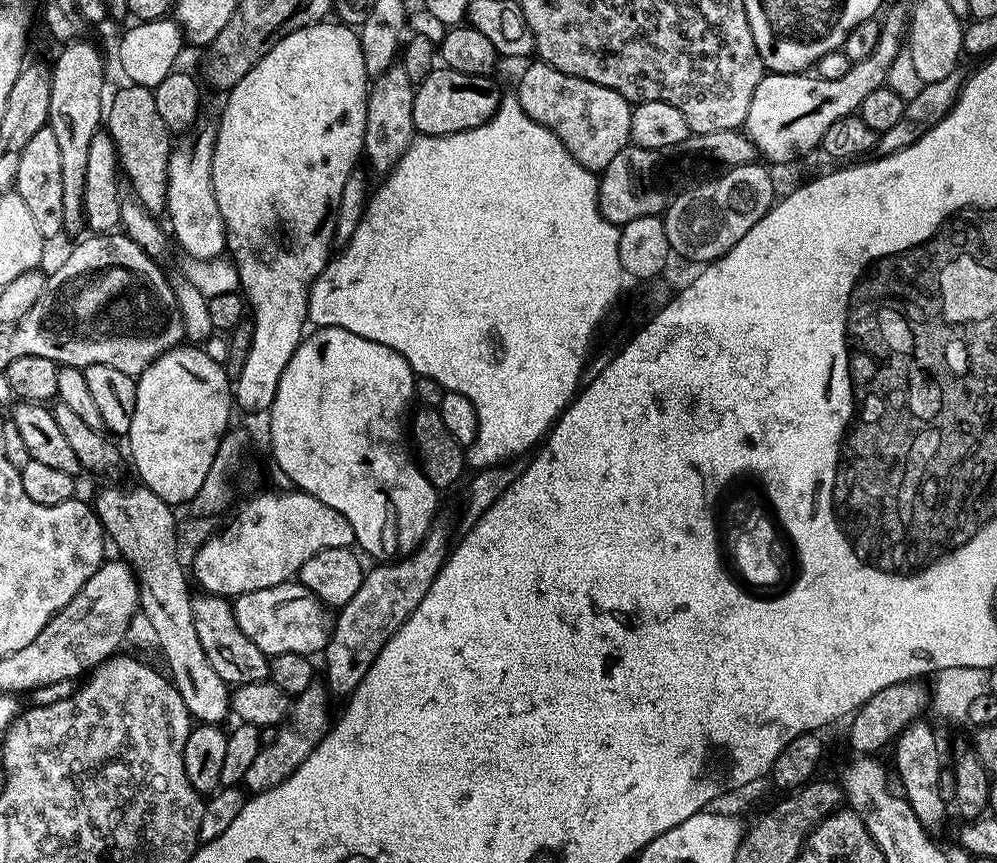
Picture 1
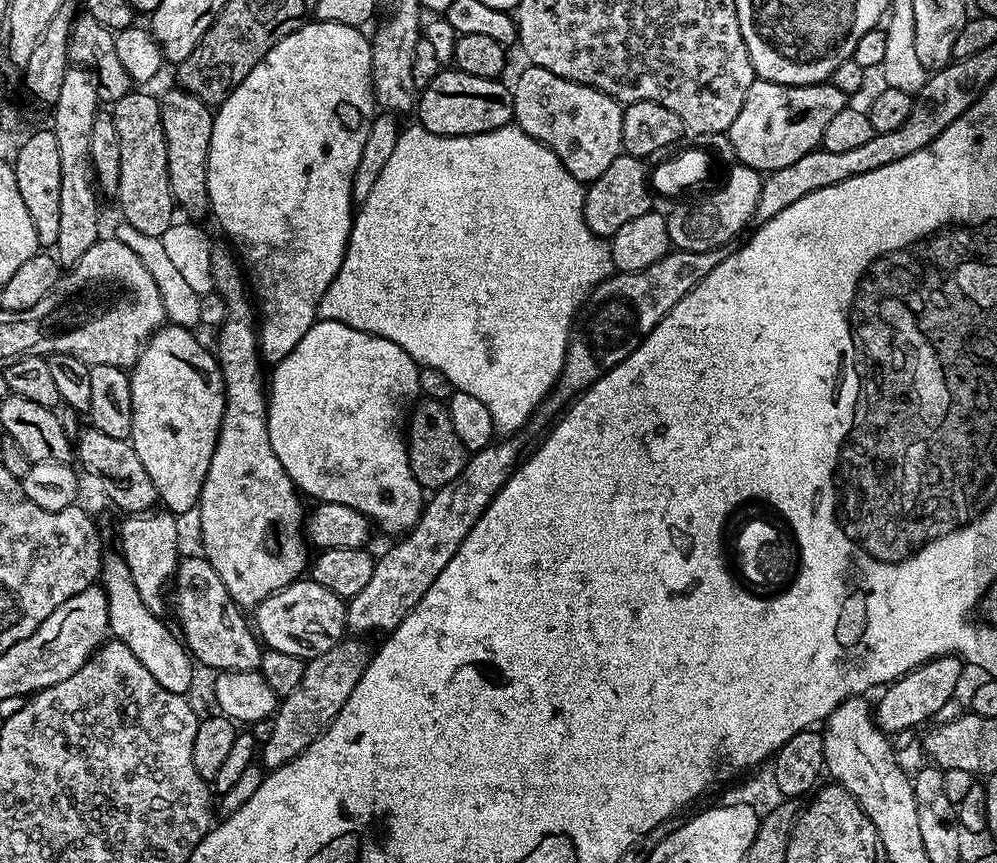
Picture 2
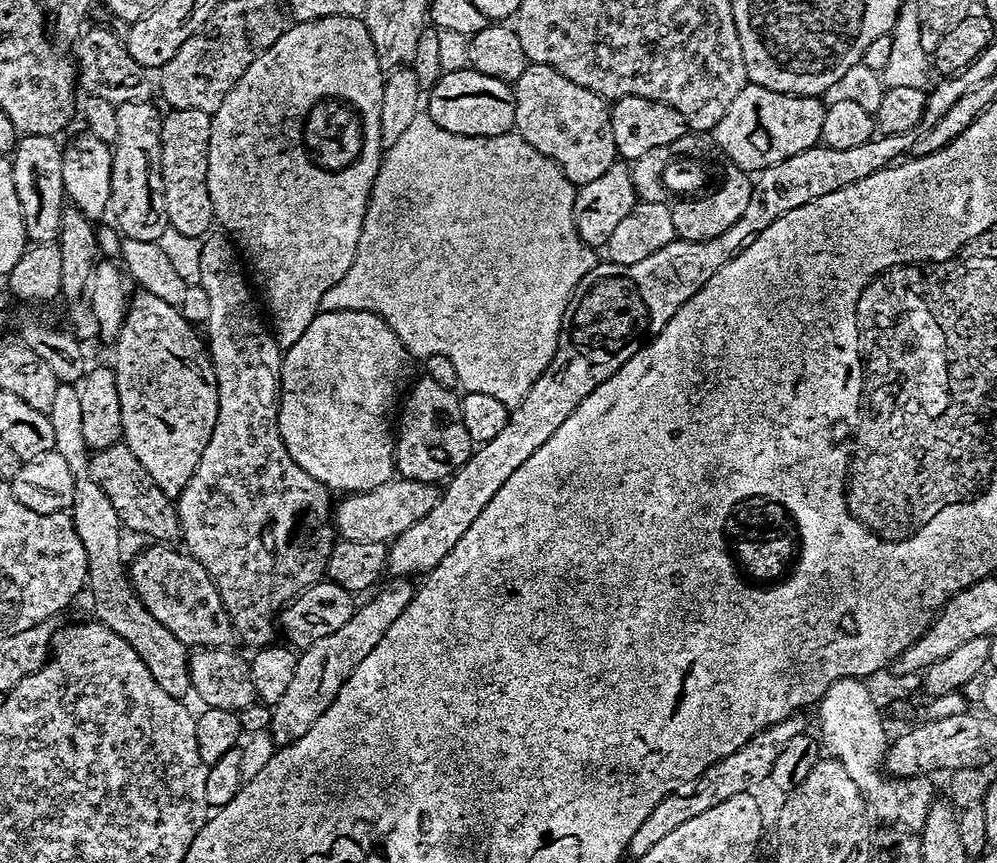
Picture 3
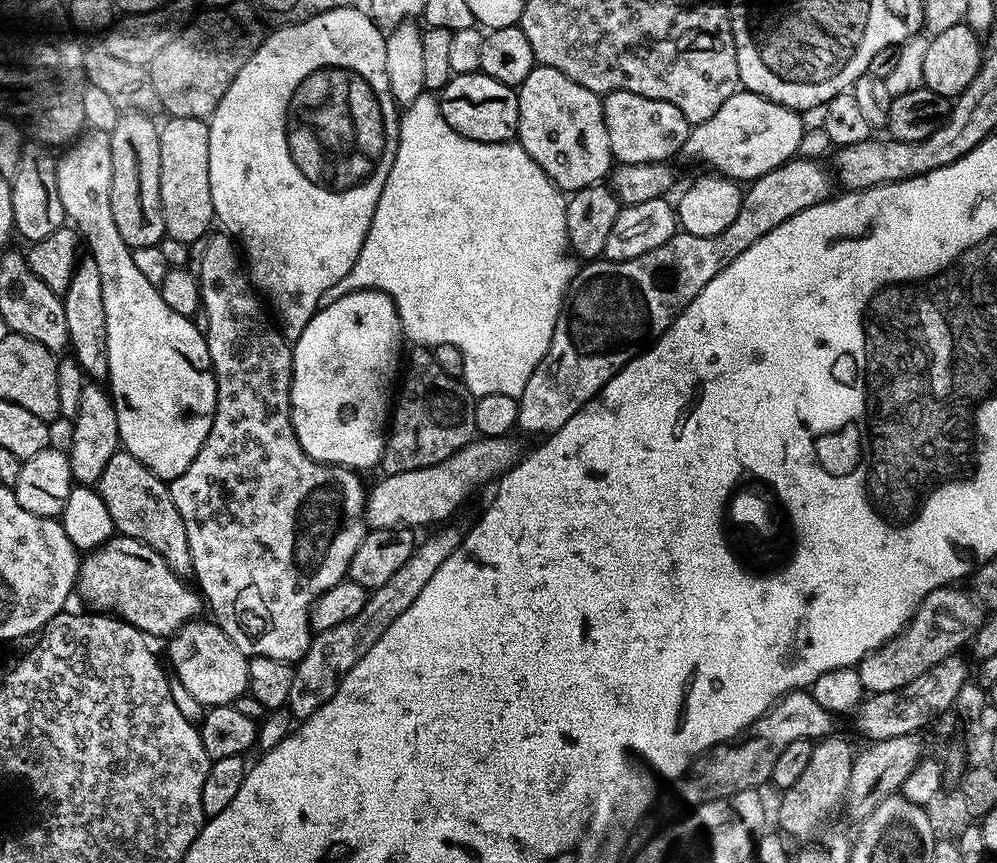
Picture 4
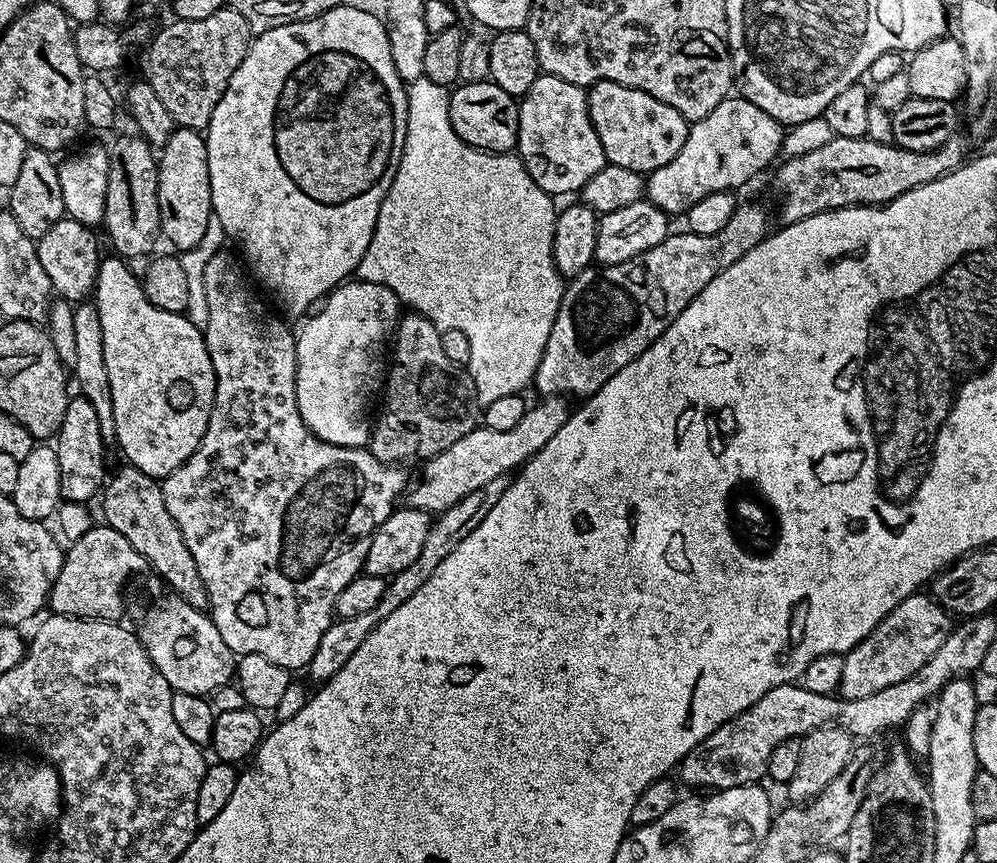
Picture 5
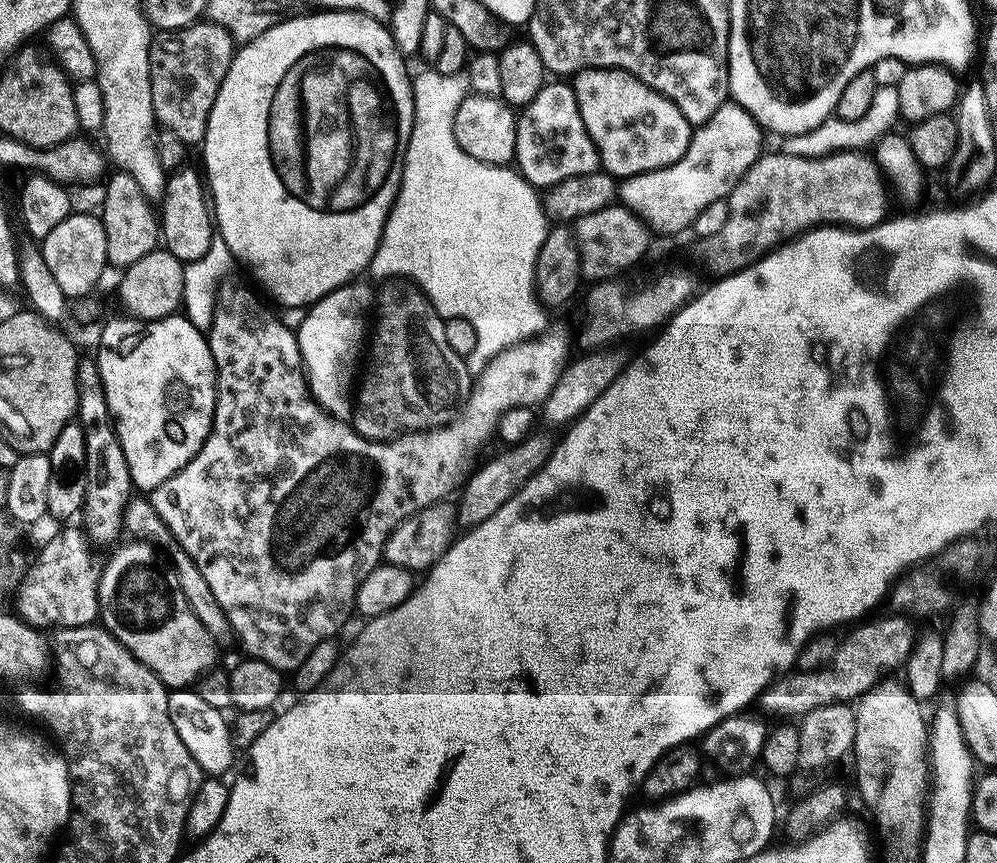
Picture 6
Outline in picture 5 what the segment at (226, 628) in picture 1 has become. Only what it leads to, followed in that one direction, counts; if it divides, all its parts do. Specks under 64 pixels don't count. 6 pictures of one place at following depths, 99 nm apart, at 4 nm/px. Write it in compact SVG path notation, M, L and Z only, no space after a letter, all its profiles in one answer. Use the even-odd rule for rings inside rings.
M93 526L82 534L82 538L67 545L62 570L48 596L47 607L58 616L77 616L83 620L121 619L124 612L124 587L131 576L145 571L142 554L118 534L118 530L107 526Z

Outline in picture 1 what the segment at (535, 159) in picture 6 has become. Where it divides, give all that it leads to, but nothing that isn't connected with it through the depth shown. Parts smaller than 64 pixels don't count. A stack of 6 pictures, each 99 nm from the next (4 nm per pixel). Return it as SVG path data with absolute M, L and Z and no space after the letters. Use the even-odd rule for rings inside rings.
M535 62L520 76L520 85L514 95L520 101L522 110L534 118L546 130L550 130L570 150L570 154L582 166L594 173L601 173L618 150L627 148L630 143L630 118L633 105L622 94L570 74L554 70L554 66Z

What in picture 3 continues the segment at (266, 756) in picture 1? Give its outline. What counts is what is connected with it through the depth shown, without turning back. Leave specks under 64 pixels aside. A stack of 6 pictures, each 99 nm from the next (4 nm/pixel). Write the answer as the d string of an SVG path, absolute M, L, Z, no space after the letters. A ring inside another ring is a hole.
M392 578L387 582L388 585L385 583L379 591L372 594L377 596L369 595L369 600L365 604L363 601L357 607L350 622L345 622L339 630L334 630L334 634L320 638L318 642L314 642L297 655L294 679L286 689L286 694L282 694L280 701L270 708L270 731L273 742L278 746L287 746L292 741L302 738L302 734L306 734L306 730L310 730L310 726L318 722L322 714L326 714L330 702L334 702L338 690L342 690L358 662L362 662L362 658L366 658L366 654L370 654L370 650L374 650L374 646L378 646L378 642L386 638L386 630L390 630L390 626L394 626L398 619L398 614L402 614L402 610L410 606L417 585L408 578Z

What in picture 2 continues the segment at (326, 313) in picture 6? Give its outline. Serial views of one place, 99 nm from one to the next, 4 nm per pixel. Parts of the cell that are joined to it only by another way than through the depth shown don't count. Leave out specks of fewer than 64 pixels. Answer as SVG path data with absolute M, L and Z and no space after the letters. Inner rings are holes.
M317 319L312 329L302 338L302 342L298 342L298 346L294 346L294 350L290 350L290 354L286 358L282 358L280 363L271 369L270 391L266 396L270 446L274 446L274 454L278 454L278 462L282 462L286 474L290 474L290 478L295 482L297 489L305 497L313 496L313 501L326 504L350 506L362 515L371 518L375 523L377 520L386 531L396 532L395 534L403 534L414 527L421 512L424 511L426 492L425 489L421 488L420 483L416 481L410 470L408 446L404 433L406 412L400 408L406 407L405 409L407 409L409 407L408 400L413 399L412 401L415 401L421 395L419 388L420 370L421 365L417 364L414 358L410 358L410 354L406 354L406 350L402 350L402 346L398 346L381 336L375 336L362 330L354 330L342 322L321 319Z

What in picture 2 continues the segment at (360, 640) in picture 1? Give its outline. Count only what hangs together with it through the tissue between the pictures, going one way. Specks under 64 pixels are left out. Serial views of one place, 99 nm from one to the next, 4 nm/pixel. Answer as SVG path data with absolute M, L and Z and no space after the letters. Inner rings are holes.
M515 439L501 440L504 440L501 444L493 442L481 452L471 453L462 474L458 474L454 482L446 482L446 486L435 489L427 497L424 511L414 527L403 533L389 552L378 556L370 582L366 582L366 586L347 601L349 633L360 638L367 637L367 632L387 634L402 623L414 606L418 606L422 594L430 590L434 578L446 570L446 562L450 562L458 546L462 546L474 522L482 518L492 499L517 471L521 459L519 446L512 441Z

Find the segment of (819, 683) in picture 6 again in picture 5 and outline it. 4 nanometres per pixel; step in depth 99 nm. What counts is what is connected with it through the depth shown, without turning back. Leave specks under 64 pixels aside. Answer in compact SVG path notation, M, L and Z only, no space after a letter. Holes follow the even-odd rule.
M923 591L908 596L874 626L874 630L858 646L843 653L842 678L838 689L839 695L846 700L866 698L870 694L878 694L878 690L886 690L886 686L895 686L898 682L906 682L942 647L942 642L952 633L954 620L944 607Z

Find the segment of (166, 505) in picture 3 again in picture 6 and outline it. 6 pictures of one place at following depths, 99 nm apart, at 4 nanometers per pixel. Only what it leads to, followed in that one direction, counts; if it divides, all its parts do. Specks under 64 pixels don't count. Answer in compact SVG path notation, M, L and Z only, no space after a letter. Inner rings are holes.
M133 495L128 501L128 505L124 510L123 531L125 533L129 532L132 535L129 537L146 544L151 544L157 549L165 550L164 548L168 548L168 556L172 559L171 567L178 574L178 582L182 586L182 594L186 594L186 602L190 602L190 610L194 610L198 622L202 622L202 626L206 626L208 633L217 642L223 641L223 636L229 635L230 632L228 619L222 610L222 606L218 606L218 602L210 590L210 585L206 583L206 578L202 578L198 566L194 566L194 558L190 558L190 554L186 554L186 550L182 550L176 545L176 539L170 534L166 522L162 522L162 518L158 516L158 510L154 510L151 499L144 497L143 500L139 495Z

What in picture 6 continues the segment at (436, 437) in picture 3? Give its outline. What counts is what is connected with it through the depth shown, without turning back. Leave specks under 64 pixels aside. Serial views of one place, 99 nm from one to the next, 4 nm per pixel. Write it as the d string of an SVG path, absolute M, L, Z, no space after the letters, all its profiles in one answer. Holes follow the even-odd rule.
M392 282L381 288L384 289L378 292L380 317L376 320L376 333L370 336L372 361L354 396L354 427L368 440L387 442L406 432L427 432L451 424L472 393L474 376L468 373L469 361L450 350L446 342L445 319L439 316L419 288L408 282Z

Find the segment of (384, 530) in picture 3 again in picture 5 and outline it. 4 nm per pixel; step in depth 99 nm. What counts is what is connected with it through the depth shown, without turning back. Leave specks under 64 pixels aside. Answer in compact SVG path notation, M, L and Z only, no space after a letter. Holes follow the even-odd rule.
M546 396L539 401L541 404L533 403L528 409L528 413L518 422L518 426L512 427L511 430L490 430L483 426L477 426L466 438L458 438L454 446L442 450L438 455L423 461L420 477L415 477L414 483L407 489L406 500L409 505L418 510L429 514L439 514L446 511L450 506L462 502L466 494L478 490L478 486L486 486L486 482L494 482L494 478L499 476L508 476L515 473L521 466L527 464L530 457L538 454L558 430L568 421L570 415L569 401L562 396Z

